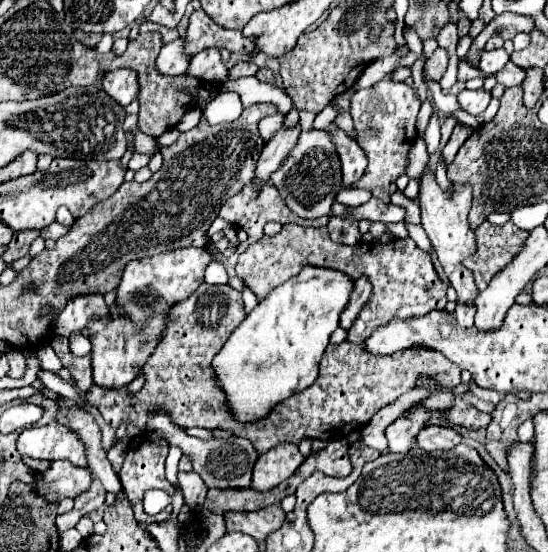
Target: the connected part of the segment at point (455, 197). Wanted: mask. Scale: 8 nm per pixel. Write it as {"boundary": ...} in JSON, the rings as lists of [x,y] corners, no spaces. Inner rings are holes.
{"boundary":[[[426,166],[418,184],[420,184],[418,198],[420,198],[420,212],[422,212],[422,228],[426,230],[450,284],[458,292],[458,302],[474,304],[474,298],[476,298],[478,290],[476,290],[472,272],[462,264],[476,250],[474,232],[468,226],[468,210],[470,210],[470,204],[472,204],[472,188],[470,188],[470,184],[454,184],[452,190],[442,190],[436,182],[434,172],[428,166]]]}

